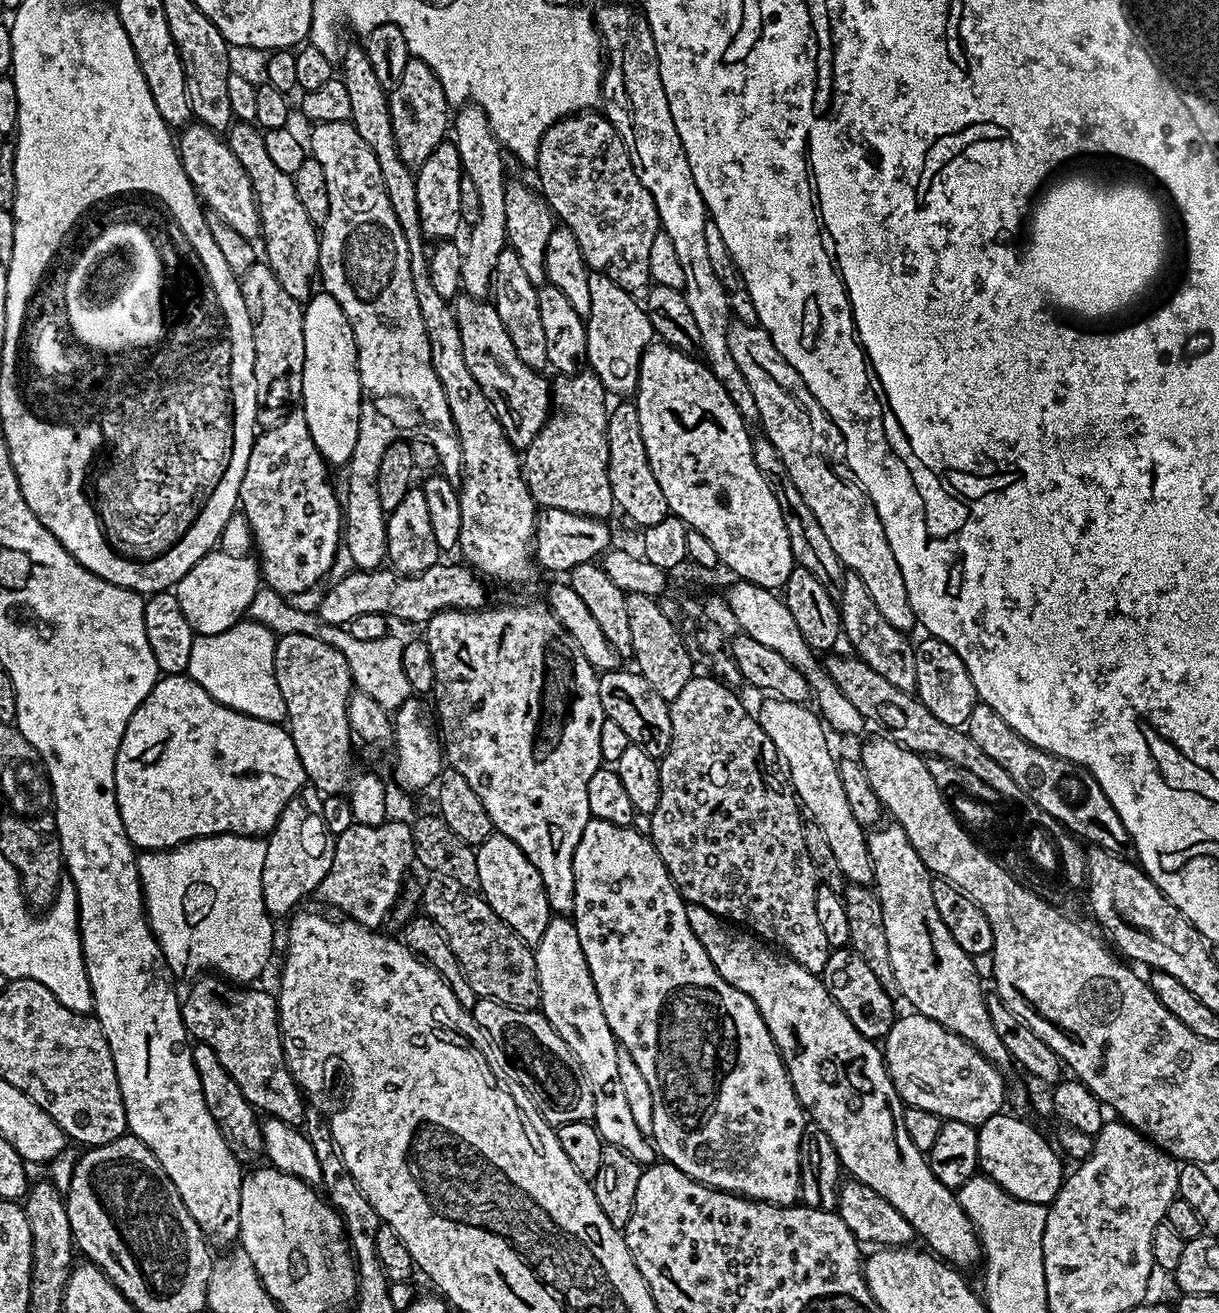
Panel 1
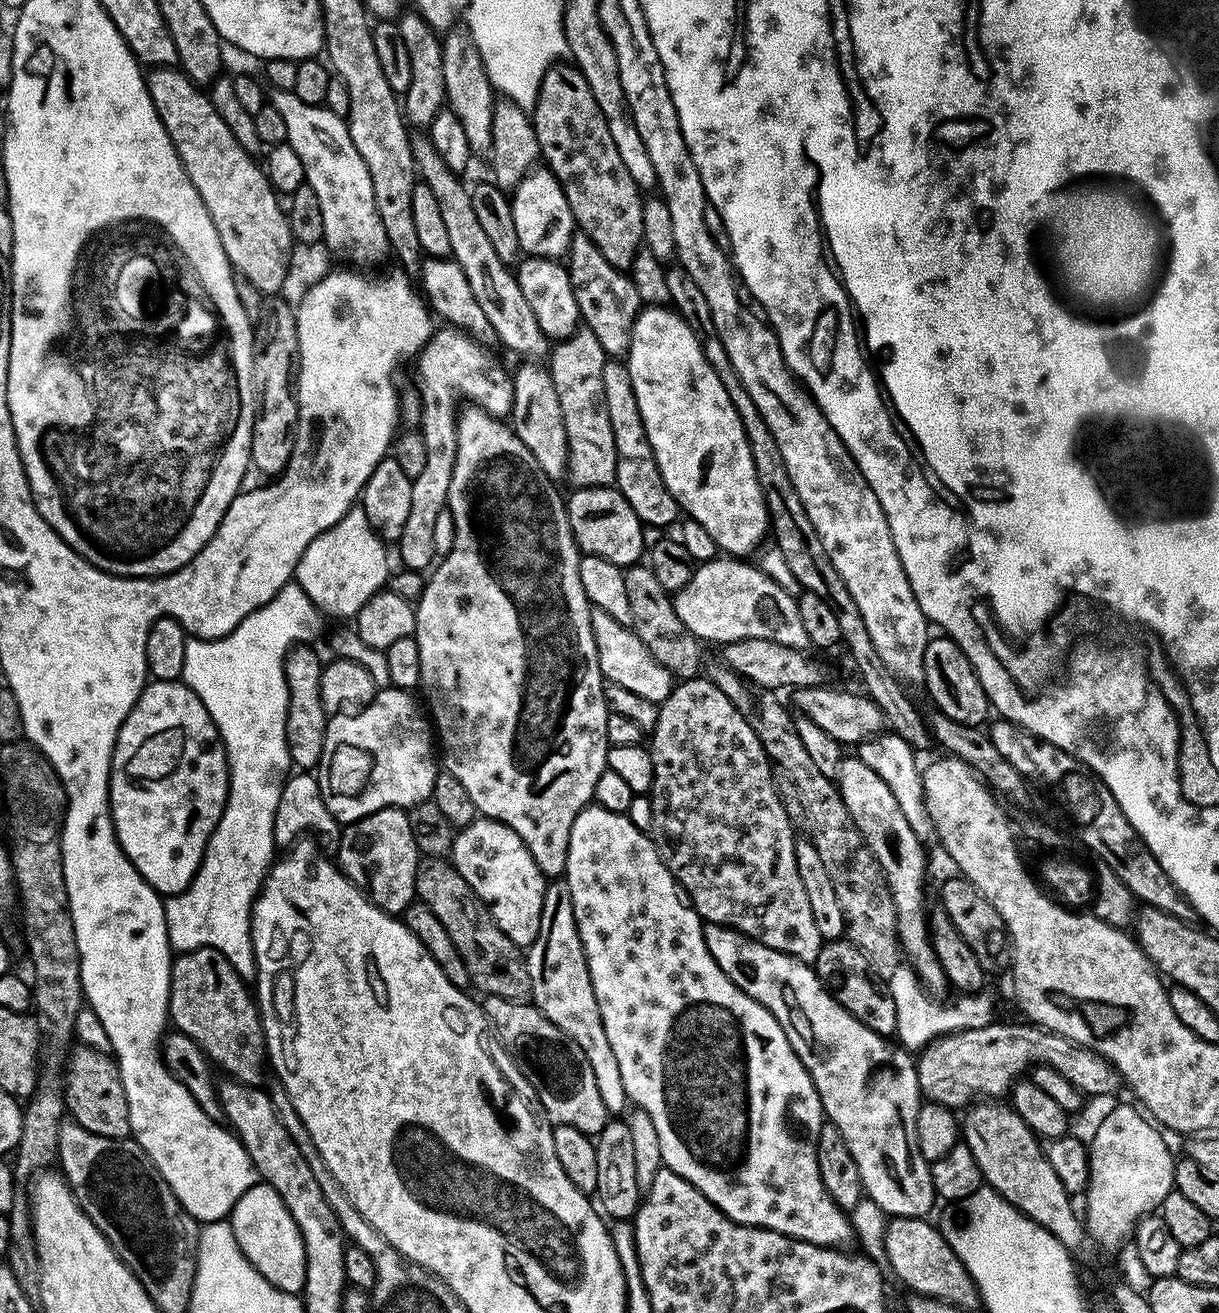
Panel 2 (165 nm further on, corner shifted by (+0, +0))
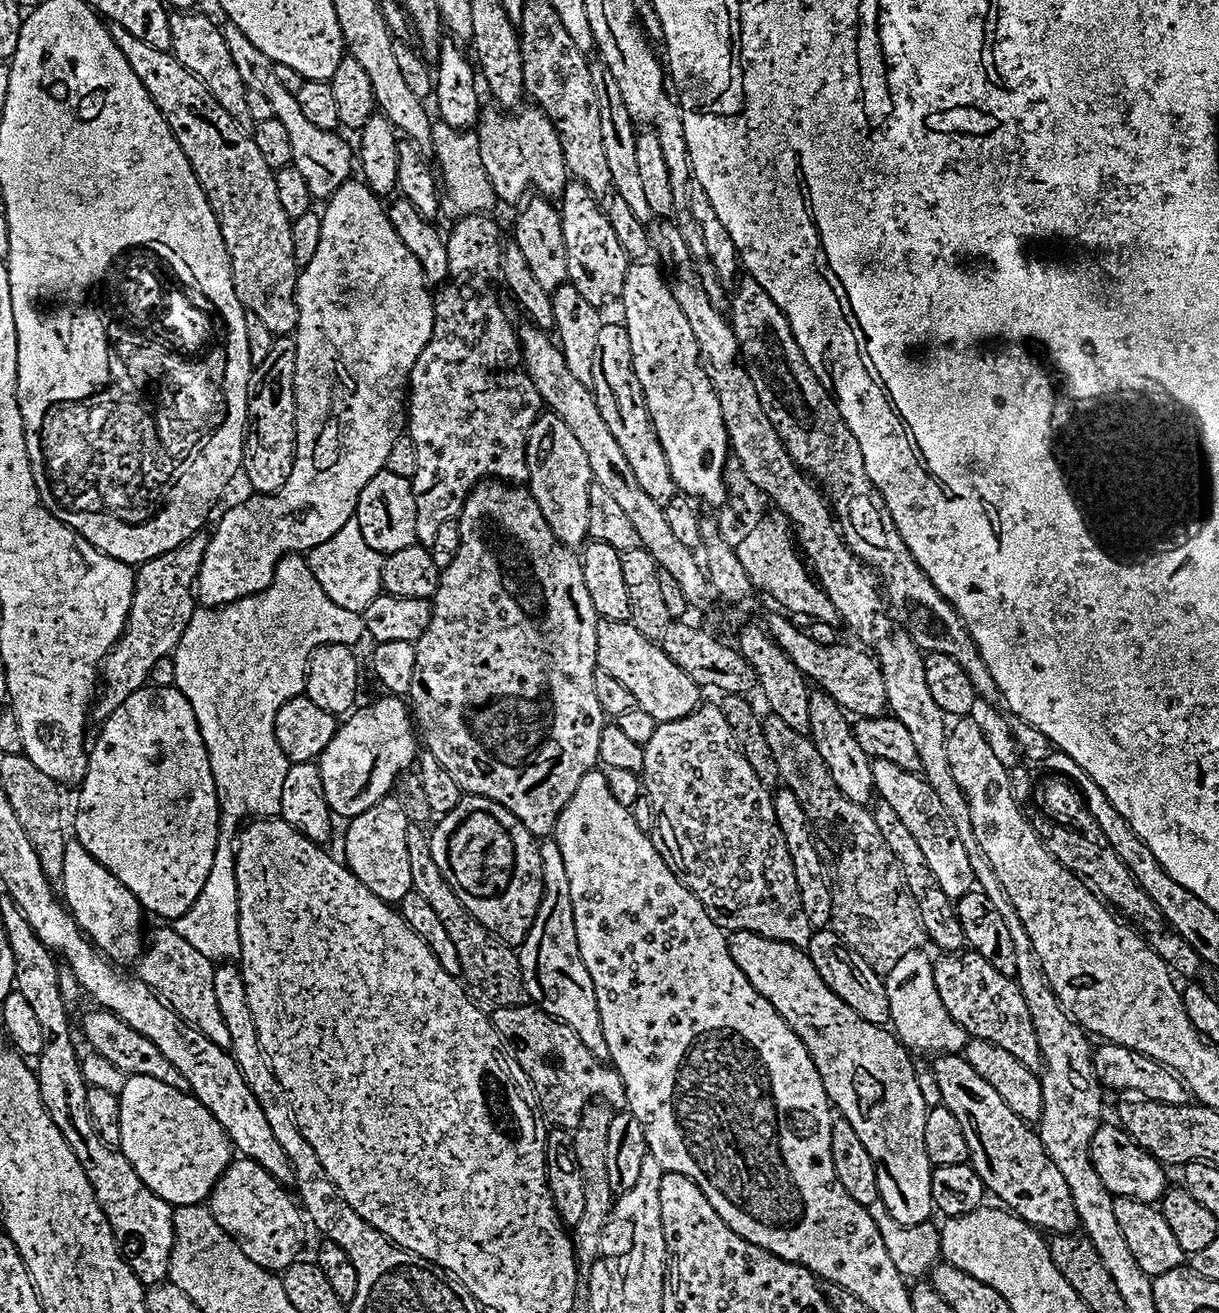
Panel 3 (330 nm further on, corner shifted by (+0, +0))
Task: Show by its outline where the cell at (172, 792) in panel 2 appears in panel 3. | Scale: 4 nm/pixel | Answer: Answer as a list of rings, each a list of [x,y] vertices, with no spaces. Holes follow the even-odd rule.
[[[145,686],[134,690],[134,694],[130,694],[130,698],[126,698],[126,702],[122,702],[122,706],[118,706],[118,710],[114,710],[114,714],[103,717],[102,723],[104,725],[100,728],[100,737],[97,738],[96,745],[93,748],[91,745],[90,748],[88,772],[84,775],[78,788],[80,809],[76,812],[75,839],[80,841],[80,844],[99,864],[106,866],[106,870],[110,870],[110,874],[114,874],[114,878],[118,878],[118,882],[122,882],[122,886],[126,886],[126,890],[130,890],[138,898],[141,909],[145,913],[153,912],[156,916],[165,916],[168,919],[165,921],[174,922],[179,916],[186,914],[186,910],[190,910],[190,906],[194,906],[198,894],[202,894],[202,886],[206,886],[210,866],[214,866],[214,854],[222,827],[220,798],[216,794],[216,779],[212,773],[210,758],[200,733],[200,727],[194,718],[194,710],[190,706],[190,702],[175,686]]]

